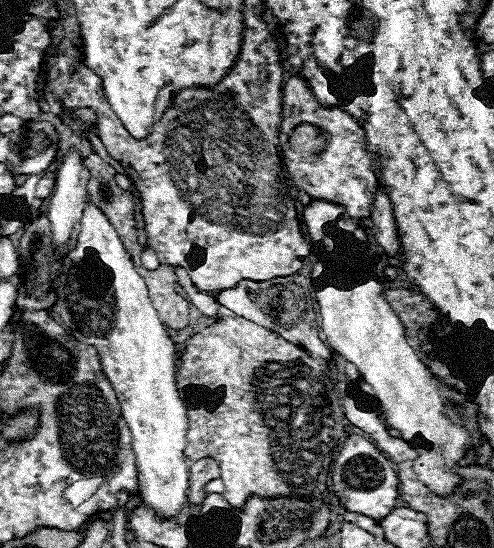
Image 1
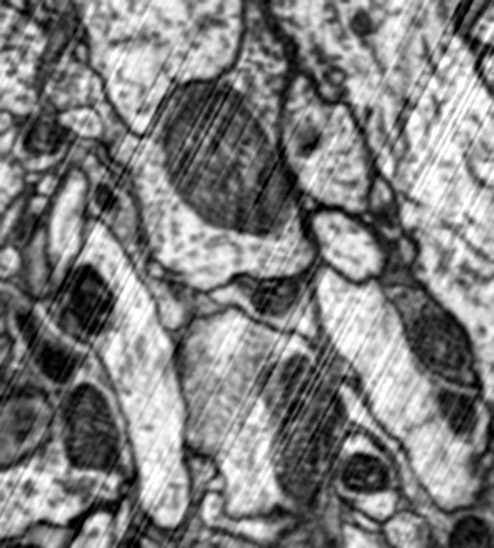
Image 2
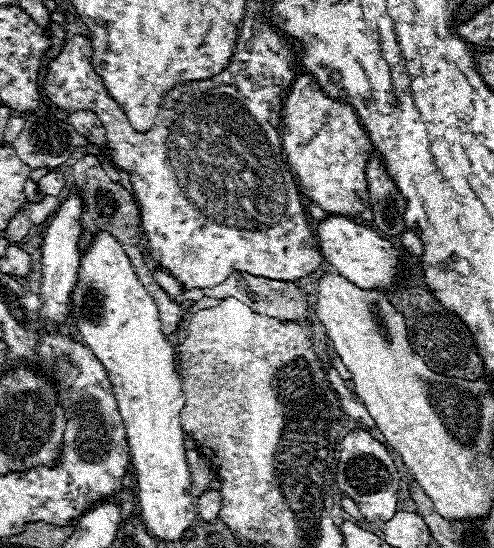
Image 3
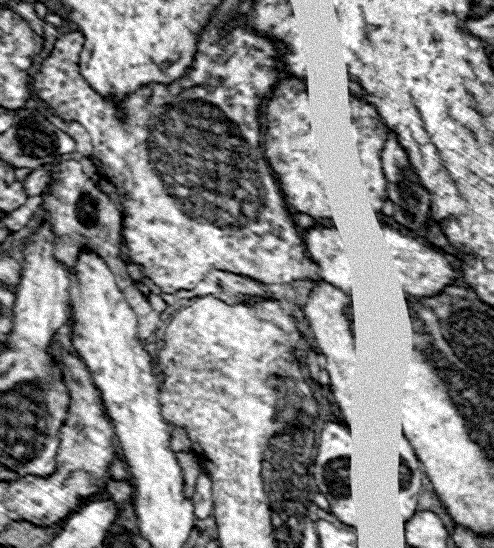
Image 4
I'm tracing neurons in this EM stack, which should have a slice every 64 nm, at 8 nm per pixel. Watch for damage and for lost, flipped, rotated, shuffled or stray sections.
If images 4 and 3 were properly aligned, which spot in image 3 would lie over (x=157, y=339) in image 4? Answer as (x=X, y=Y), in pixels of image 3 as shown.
(x=180, y=337)

